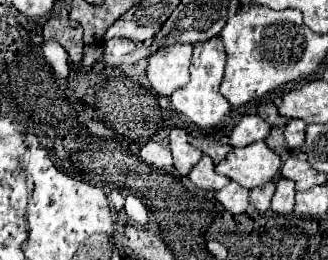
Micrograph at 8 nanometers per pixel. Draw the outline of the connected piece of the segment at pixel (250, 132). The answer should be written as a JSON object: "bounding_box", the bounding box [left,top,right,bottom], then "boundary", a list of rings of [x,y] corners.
{"bounding_box":[229,115,271,147],"boundary":[[[247,115],[231,131],[229,143],[233,147],[247,147],[255,141],[265,141],[269,131],[271,131],[271,125],[267,121],[263,121],[259,115]]]}

